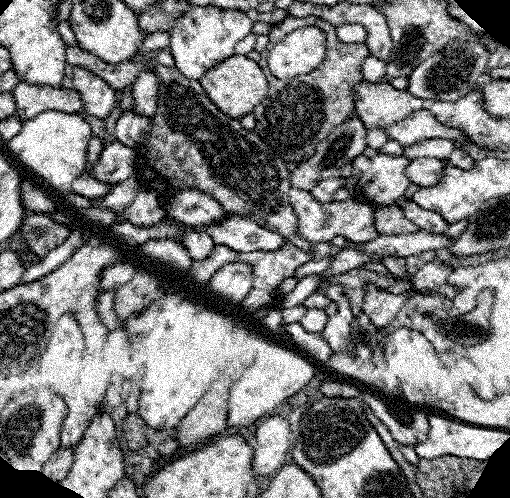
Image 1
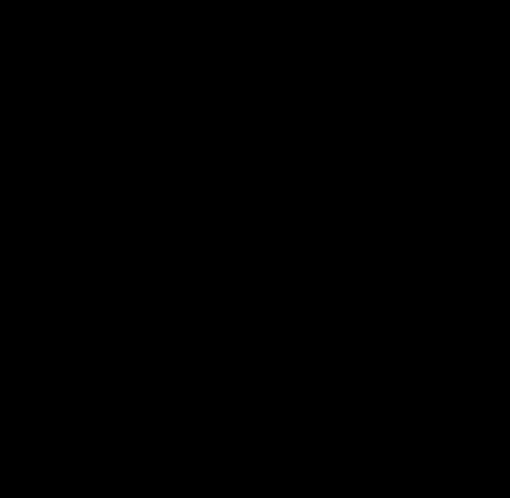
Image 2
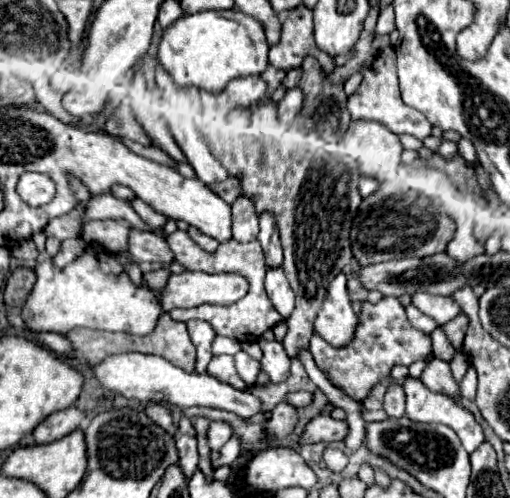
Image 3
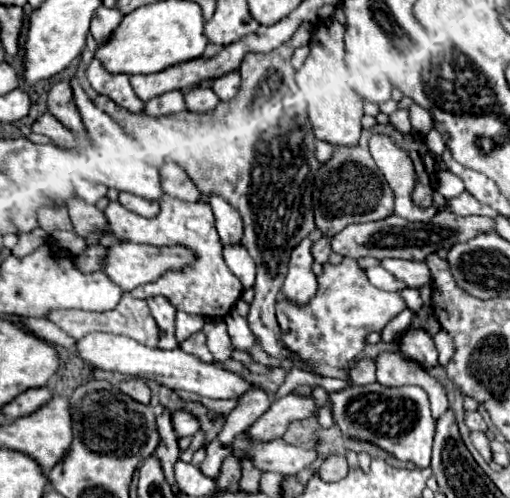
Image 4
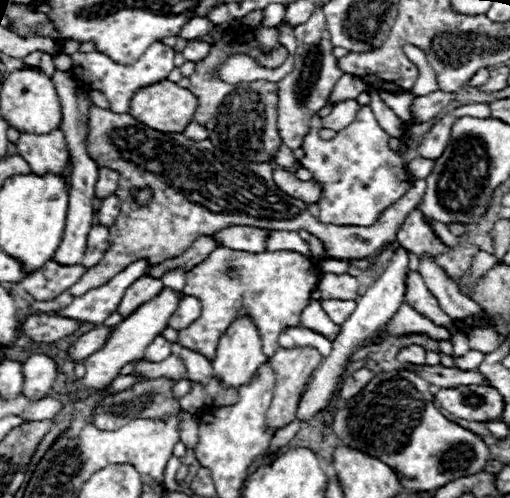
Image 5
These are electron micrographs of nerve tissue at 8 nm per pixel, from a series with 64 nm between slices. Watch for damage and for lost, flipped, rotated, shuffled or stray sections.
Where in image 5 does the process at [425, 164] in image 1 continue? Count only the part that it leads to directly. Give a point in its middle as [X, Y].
[425, 108]

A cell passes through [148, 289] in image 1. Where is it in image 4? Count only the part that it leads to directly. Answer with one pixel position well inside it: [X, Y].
[50, 219]

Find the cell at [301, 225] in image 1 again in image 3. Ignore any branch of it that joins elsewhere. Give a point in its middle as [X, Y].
[336, 324]

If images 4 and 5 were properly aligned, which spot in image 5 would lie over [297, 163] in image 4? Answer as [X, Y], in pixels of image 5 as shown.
[200, 158]

